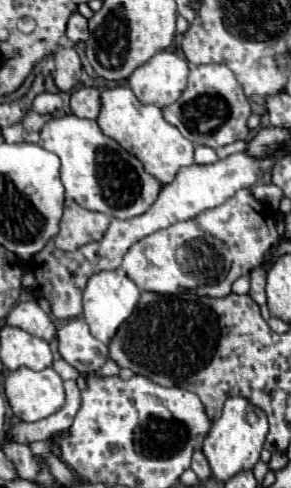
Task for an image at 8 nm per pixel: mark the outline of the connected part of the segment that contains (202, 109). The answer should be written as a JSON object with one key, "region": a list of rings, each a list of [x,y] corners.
{"region":[[[202,64],[194,66],[188,76],[188,88],[184,94],[168,108],[162,110],[164,118],[172,122],[184,138],[194,142],[196,146],[226,146],[236,140],[246,140],[250,134],[246,120],[250,116],[250,102],[244,96],[242,86],[234,78],[232,70],[224,64]]]}

